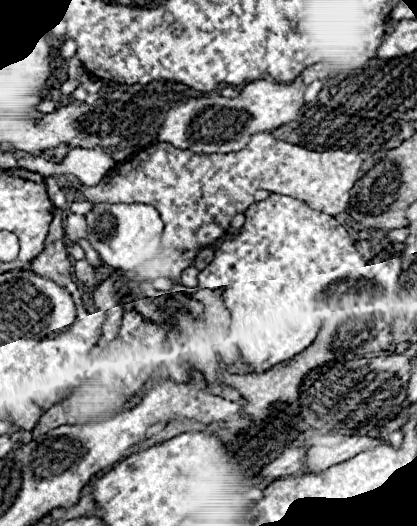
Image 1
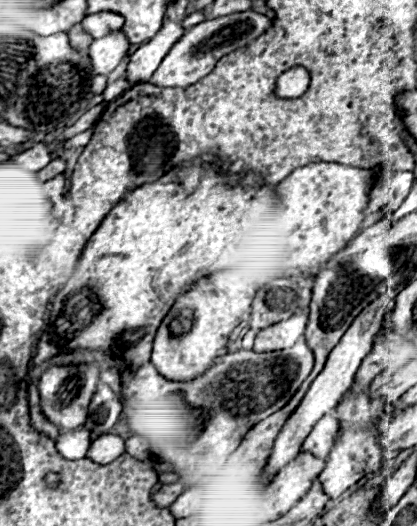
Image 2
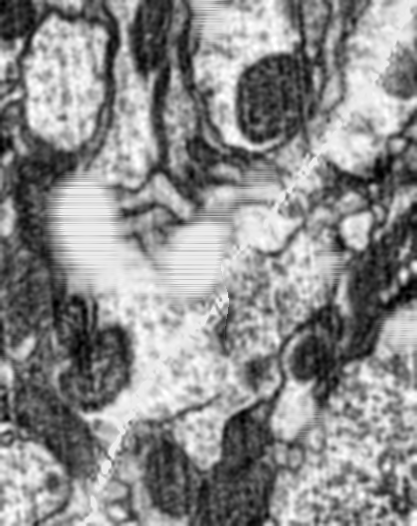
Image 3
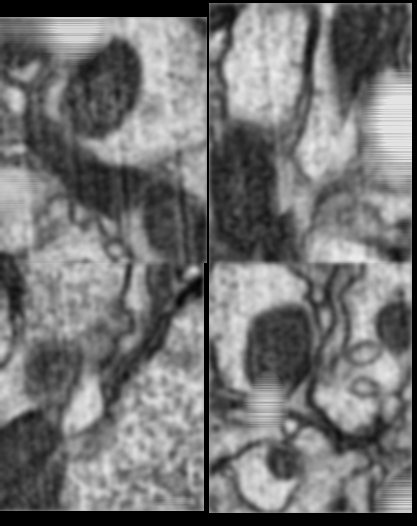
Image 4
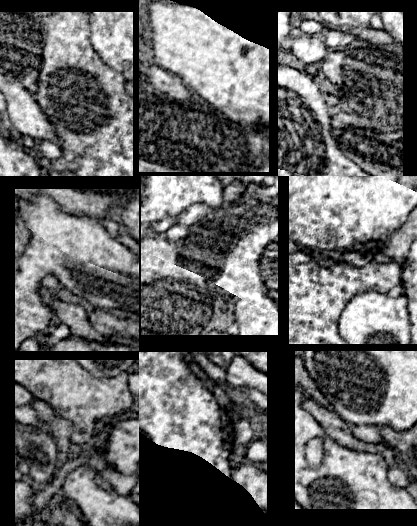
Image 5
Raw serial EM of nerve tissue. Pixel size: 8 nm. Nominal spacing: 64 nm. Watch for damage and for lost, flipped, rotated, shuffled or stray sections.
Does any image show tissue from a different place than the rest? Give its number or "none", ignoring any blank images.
2

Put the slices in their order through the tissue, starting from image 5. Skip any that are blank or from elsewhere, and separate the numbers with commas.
5, 4, 3, 1

